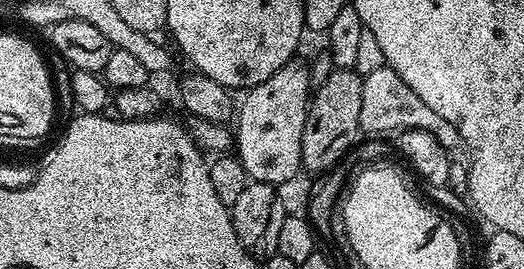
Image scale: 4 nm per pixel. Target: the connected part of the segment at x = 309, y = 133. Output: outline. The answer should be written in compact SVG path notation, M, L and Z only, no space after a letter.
M335 68L329 79L319 89L314 90L311 103L307 106L305 131L301 135L301 159L303 169L308 174L326 174L360 140L358 137L361 137L359 124L363 77L357 74L355 69Z

